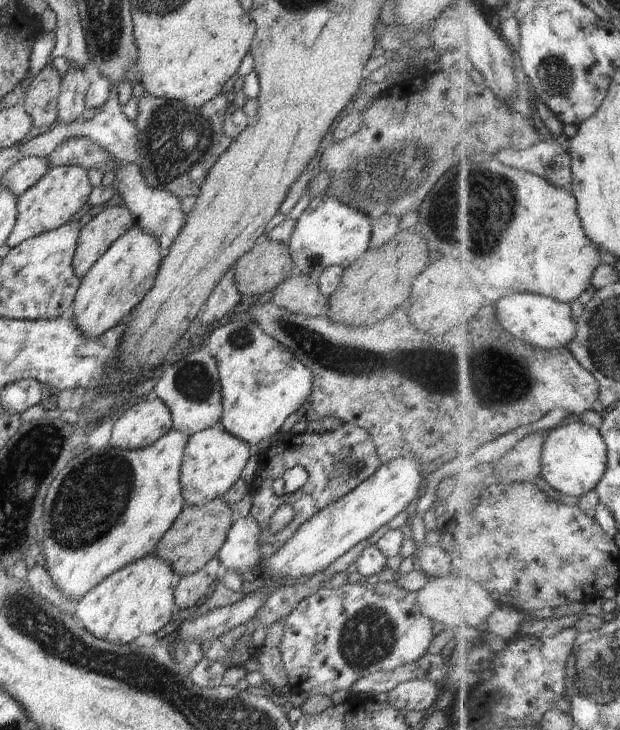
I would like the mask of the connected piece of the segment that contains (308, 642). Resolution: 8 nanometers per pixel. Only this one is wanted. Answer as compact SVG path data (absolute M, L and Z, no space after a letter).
M361 580L356 584L344 584L340 588L327 584L316 593L305 597L292 613L284 618L282 643L278 646L290 693L330 697L334 692L350 690L363 677L395 670L425 656L432 644L430 640L436 627L420 613L415 596L416 592L396 586L394 582L370 585Z

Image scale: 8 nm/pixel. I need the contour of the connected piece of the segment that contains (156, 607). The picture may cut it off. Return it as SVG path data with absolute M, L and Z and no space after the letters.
M154 553L110 574L76 602L74 614L91 635L126 645L142 634L155 634L172 618L174 591L180 576Z

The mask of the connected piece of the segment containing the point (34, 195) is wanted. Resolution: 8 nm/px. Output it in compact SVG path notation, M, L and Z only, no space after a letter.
M74 166L52 167L41 180L17 198L16 223L10 237L6 240L10 249L40 234L58 229L73 220L74 215L80 212L93 192L94 187L90 184L87 171Z

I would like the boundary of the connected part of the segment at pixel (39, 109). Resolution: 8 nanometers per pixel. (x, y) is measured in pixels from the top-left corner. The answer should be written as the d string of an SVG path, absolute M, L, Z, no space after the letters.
M46 66L37 73L36 77L32 78L20 102L33 121L33 130L26 140L46 133L50 126L59 120L57 99L61 80L59 73L52 66Z

